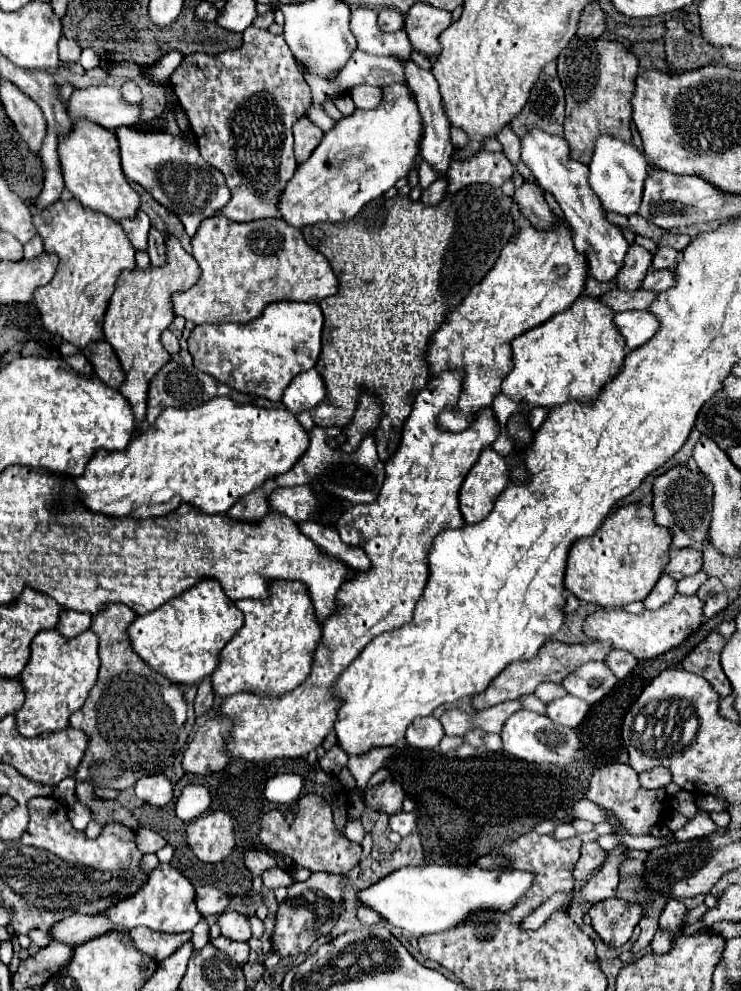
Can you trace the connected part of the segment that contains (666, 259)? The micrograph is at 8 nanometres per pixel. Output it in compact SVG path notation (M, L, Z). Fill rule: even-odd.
M658 248L658 252L654 254L654 260L652 260L652 266L656 270L674 268L676 260L678 260L678 252L676 250L672 250L672 248Z

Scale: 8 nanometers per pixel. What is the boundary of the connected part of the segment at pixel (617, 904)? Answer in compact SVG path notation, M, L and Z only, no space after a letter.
M614 896L590 906L588 916L592 918L592 926L600 938L608 946L618 948L628 942L638 922L644 918L644 908Z

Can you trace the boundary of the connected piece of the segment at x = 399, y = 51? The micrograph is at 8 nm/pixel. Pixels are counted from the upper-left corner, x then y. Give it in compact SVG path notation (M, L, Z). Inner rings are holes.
M352 8L350 30L356 36L358 50L374 56L396 56L400 60L410 58L412 44L406 32L382 32L376 24L374 8Z

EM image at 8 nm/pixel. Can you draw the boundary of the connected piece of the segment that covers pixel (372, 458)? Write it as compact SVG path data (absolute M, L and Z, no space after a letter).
M316 426L310 432L310 448L306 450L306 456L302 456L302 460L298 460L298 464L294 464L294 468L290 472L278 476L276 484L280 484L280 486L302 486L302 484L308 484L310 480L318 480L320 484L324 484L326 492L330 492L338 498L344 498L350 504L372 504L372 502L376 502L378 492L382 488L382 482L384 482L384 464L378 460L374 438L366 436L366 440L362 440L362 444L358 446L356 452L346 454L342 450L328 446L332 436L338 436L336 428L324 430L324 428Z

